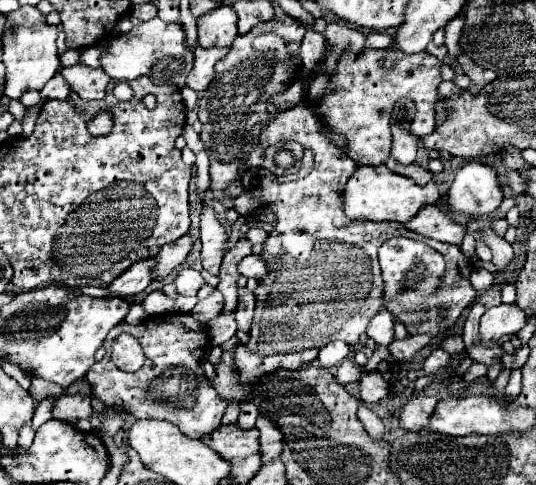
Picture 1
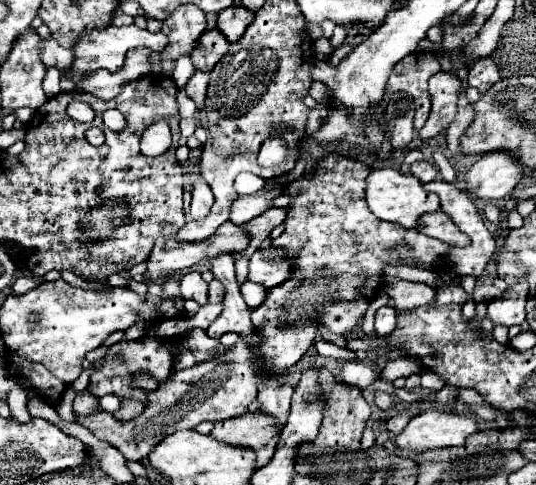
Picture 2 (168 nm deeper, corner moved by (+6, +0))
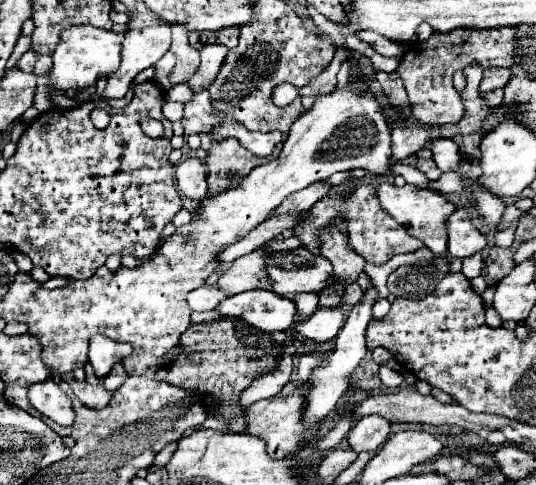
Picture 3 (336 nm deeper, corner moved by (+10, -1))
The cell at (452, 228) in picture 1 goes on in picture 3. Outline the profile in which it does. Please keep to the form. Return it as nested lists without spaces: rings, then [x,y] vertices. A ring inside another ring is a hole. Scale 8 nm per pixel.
[[[458,208],[448,218],[448,252],[454,258],[468,258],[482,252],[488,246],[488,238],[472,224],[472,216],[466,208]]]

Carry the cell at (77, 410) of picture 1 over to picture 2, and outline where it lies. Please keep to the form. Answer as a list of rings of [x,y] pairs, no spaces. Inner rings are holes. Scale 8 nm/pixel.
[[[80,391],[80,393],[76,393],[76,399],[74,399],[74,413],[86,417],[86,415],[94,413],[96,403],[98,403],[98,399],[94,395],[90,395],[88,391]]]

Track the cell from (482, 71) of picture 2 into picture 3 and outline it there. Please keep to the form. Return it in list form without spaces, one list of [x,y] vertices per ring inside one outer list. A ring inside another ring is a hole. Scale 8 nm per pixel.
[[[490,68],[490,70],[484,70],[484,76],[482,76],[482,82],[480,82],[480,92],[490,92],[490,90],[496,90],[496,88],[504,88],[512,78],[512,72],[506,70],[506,68]]]

